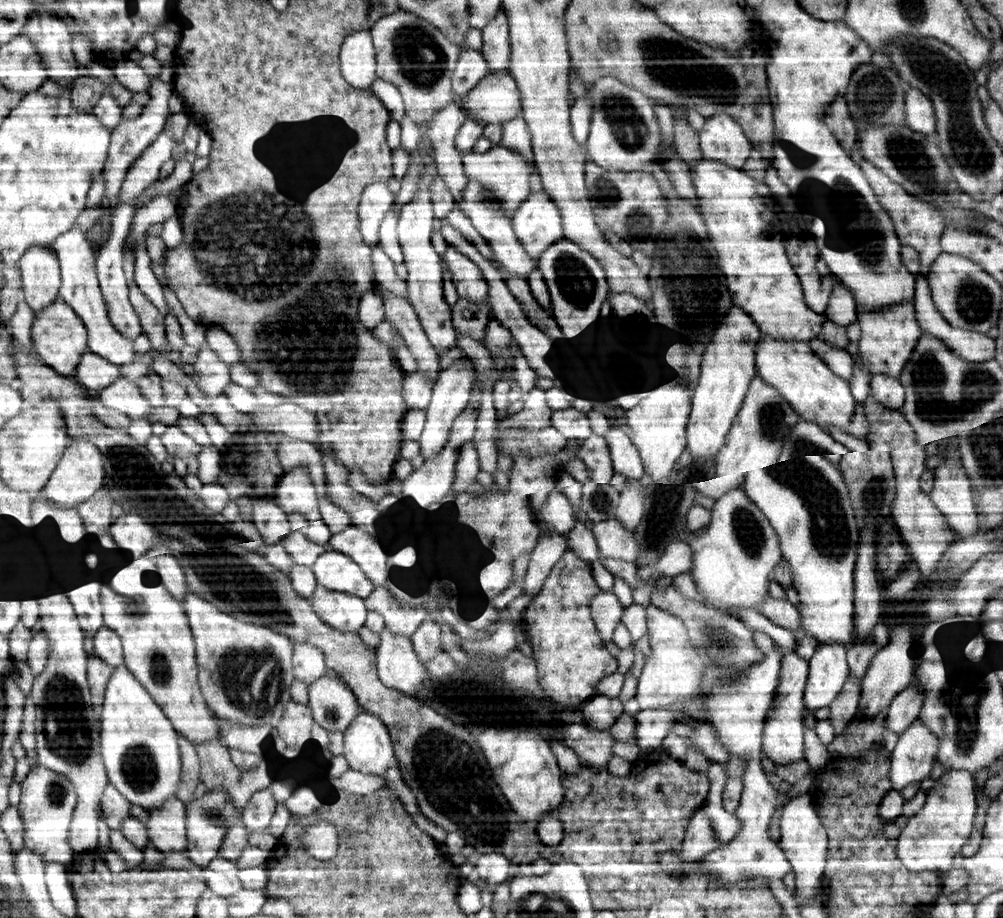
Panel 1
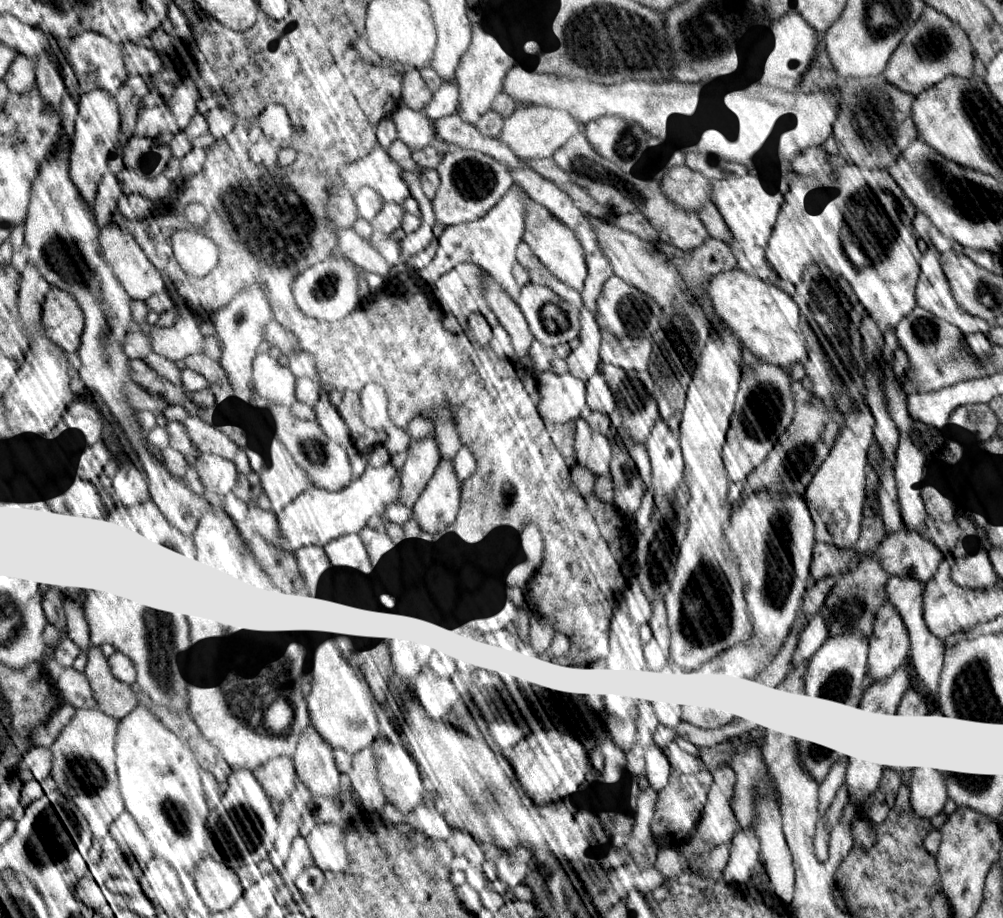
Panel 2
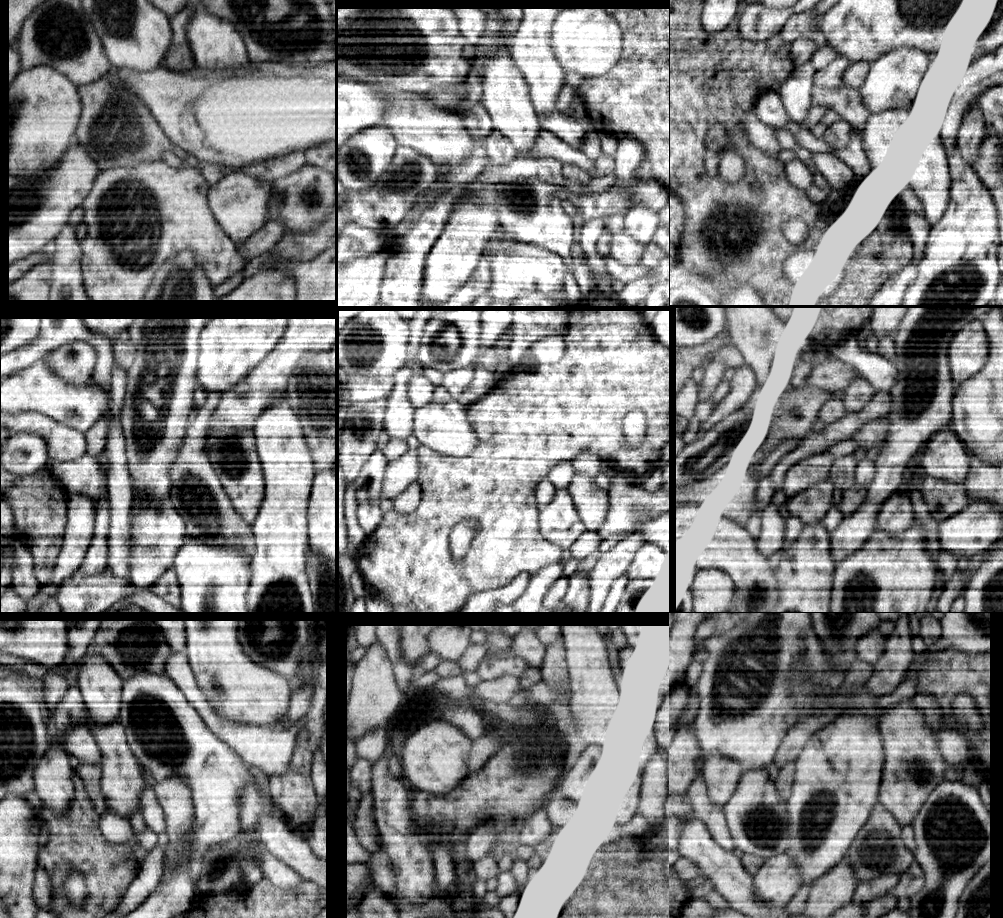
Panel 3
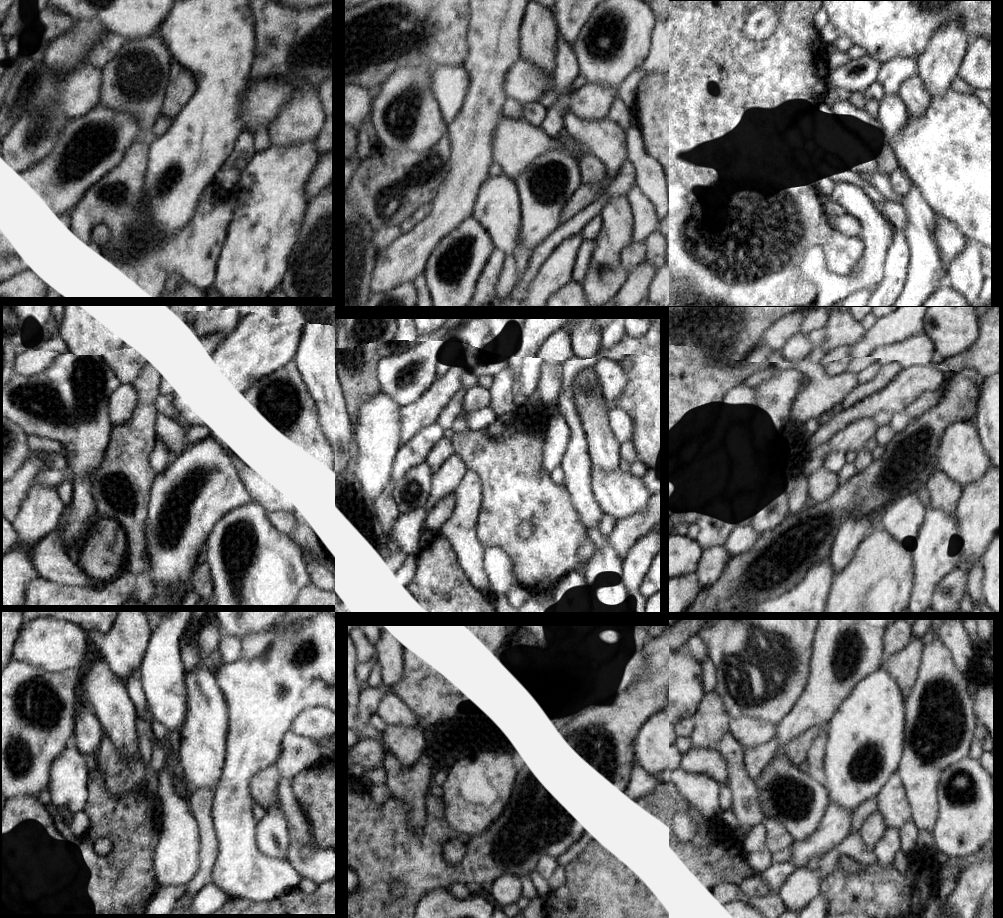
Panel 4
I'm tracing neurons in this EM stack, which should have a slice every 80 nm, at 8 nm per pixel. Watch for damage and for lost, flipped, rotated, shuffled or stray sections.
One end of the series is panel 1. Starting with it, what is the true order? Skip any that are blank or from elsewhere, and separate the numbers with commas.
1, 4, 2, 3

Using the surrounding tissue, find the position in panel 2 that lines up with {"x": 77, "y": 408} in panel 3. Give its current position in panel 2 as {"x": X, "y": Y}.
{"x": 916, "y": 374}

